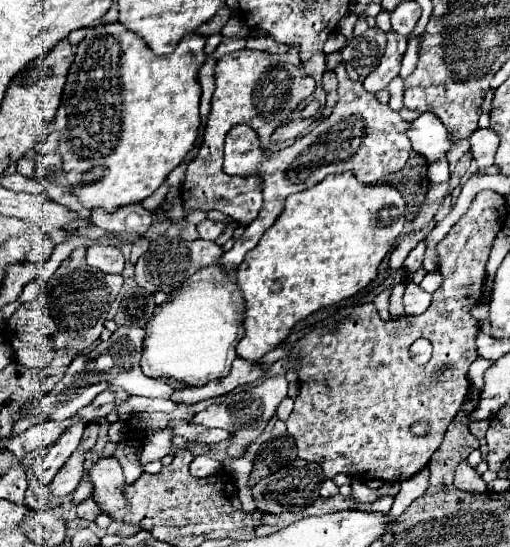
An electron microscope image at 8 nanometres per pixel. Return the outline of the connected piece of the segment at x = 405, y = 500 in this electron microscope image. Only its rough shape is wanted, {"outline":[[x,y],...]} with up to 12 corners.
{"outline":[[429,470],[405,480],[387,518],[405,512],[415,498],[425,494]]}

